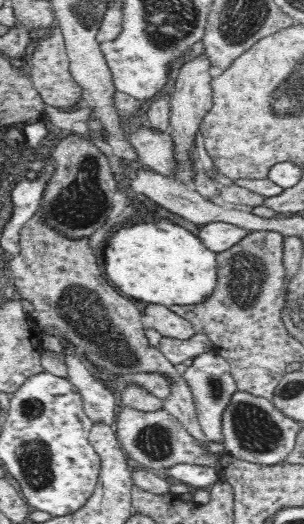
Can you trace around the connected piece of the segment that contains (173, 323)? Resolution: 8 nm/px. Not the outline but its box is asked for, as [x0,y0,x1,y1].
[145,303,196,340]

